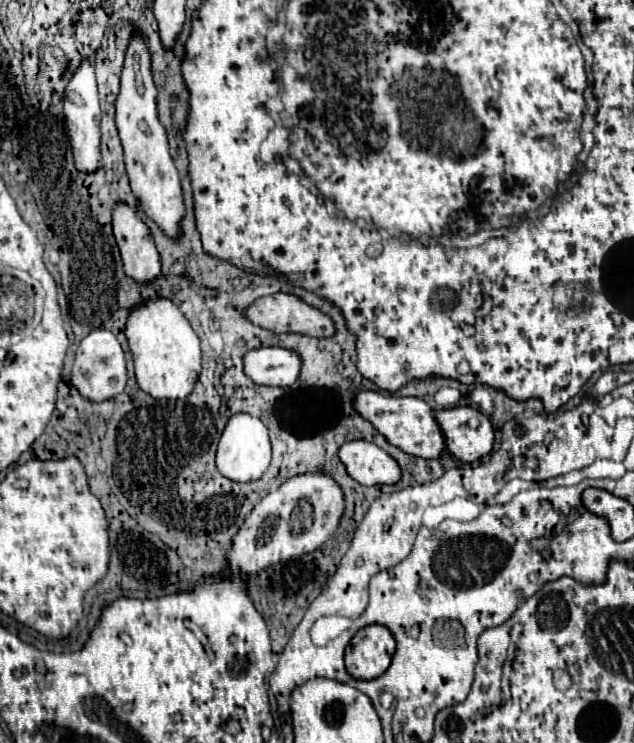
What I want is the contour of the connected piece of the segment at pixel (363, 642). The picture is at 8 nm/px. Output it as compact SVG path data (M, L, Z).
M366 626L346 646L346 670L356 680L374 680L388 670L394 652L396 642L386 626Z

